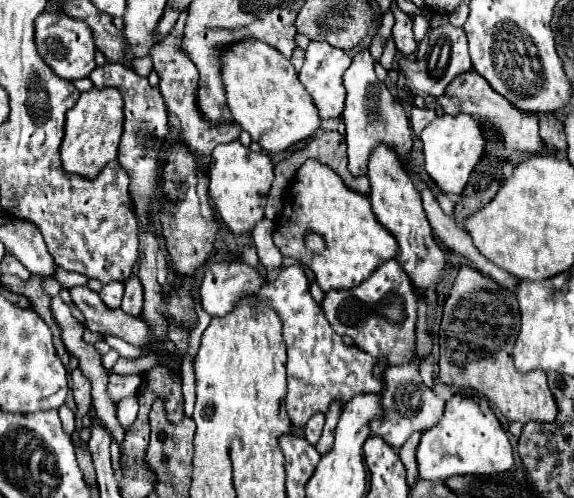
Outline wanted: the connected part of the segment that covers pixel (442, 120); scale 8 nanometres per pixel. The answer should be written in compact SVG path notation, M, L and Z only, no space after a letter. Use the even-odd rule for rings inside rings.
M440 115L422 131L420 139L424 143L428 175L444 193L460 195L476 165L484 157L484 149L488 143L484 131L480 129L480 123L474 121L470 115Z

